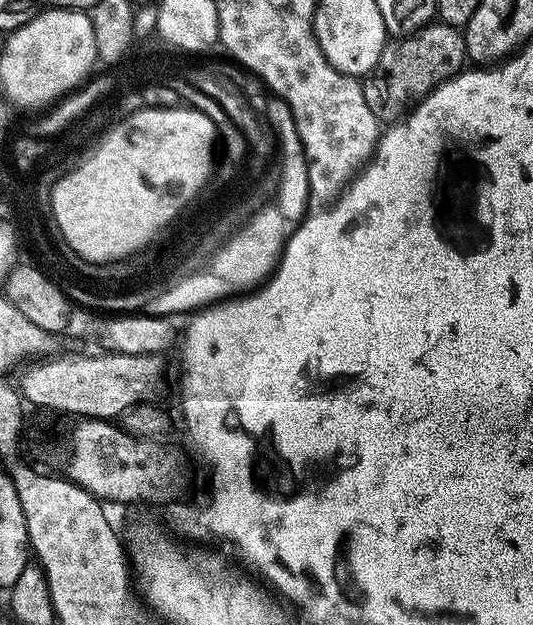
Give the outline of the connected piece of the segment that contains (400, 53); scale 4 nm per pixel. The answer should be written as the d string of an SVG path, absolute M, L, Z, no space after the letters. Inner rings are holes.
M431 23L404 37L387 40L368 84L366 98L372 111L383 122L390 123L401 118L405 107L413 107L424 100L437 85L443 85L449 77L463 72L467 64L466 39L463 30ZM463 64L463 65L462 65Z

